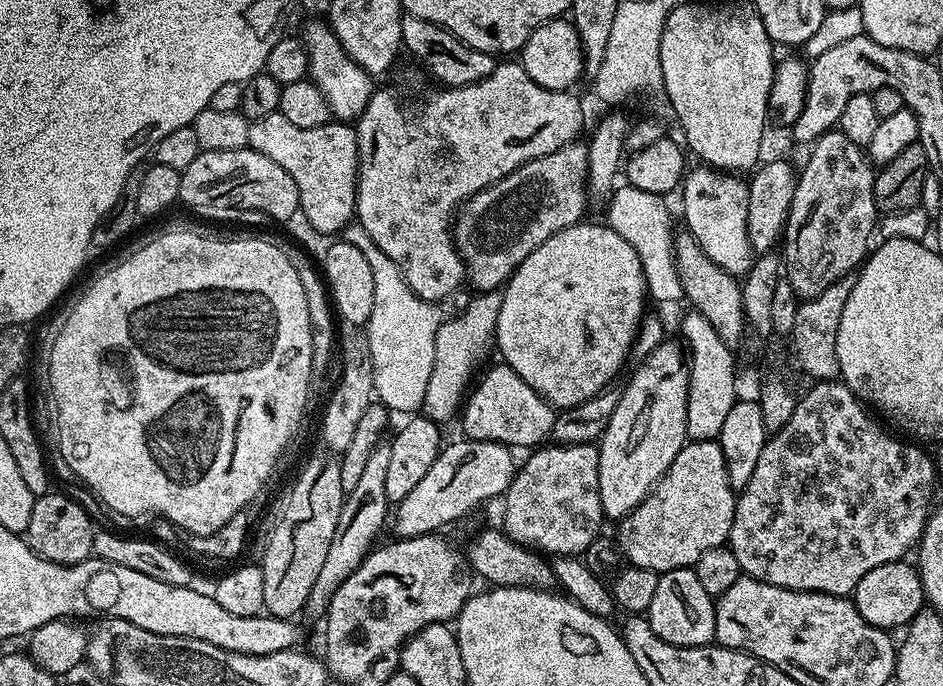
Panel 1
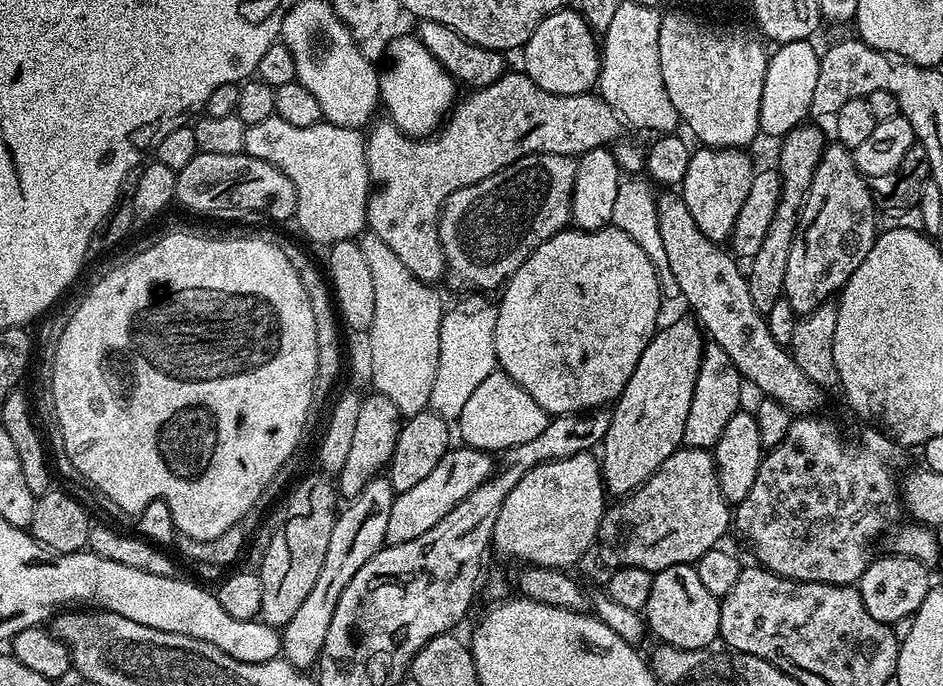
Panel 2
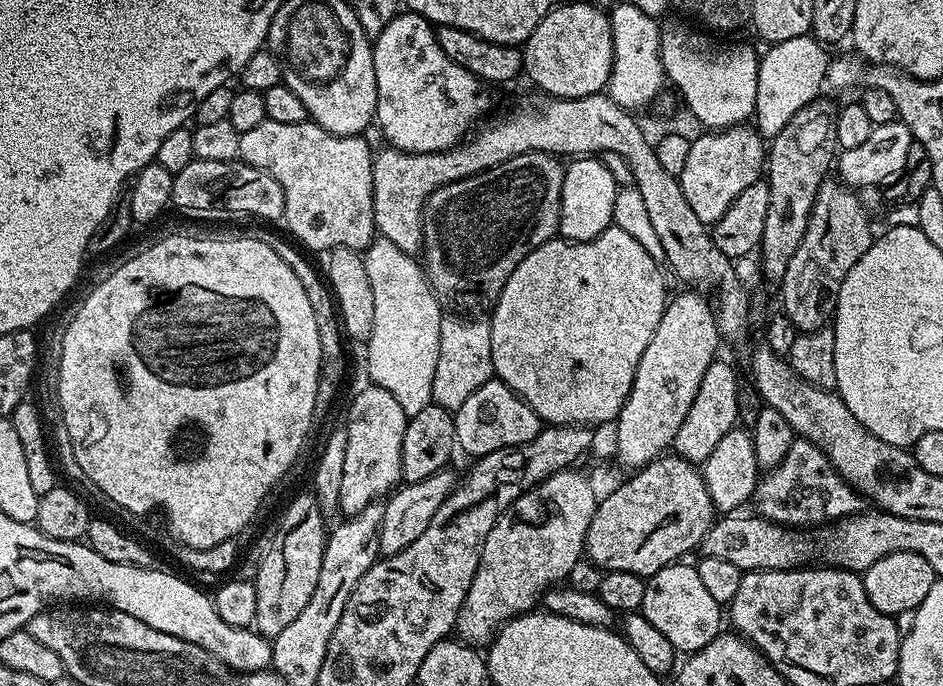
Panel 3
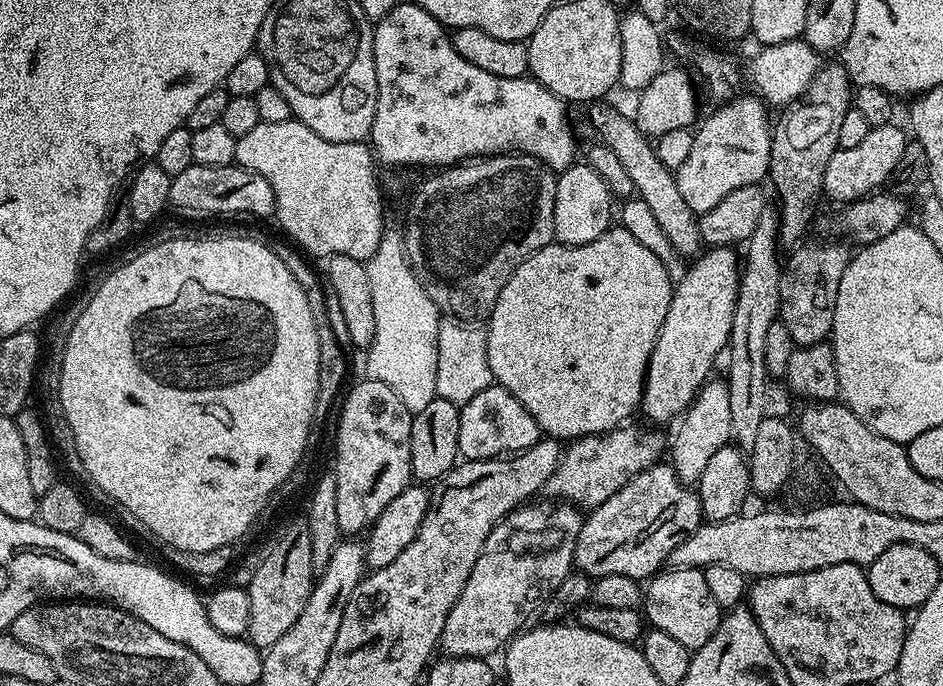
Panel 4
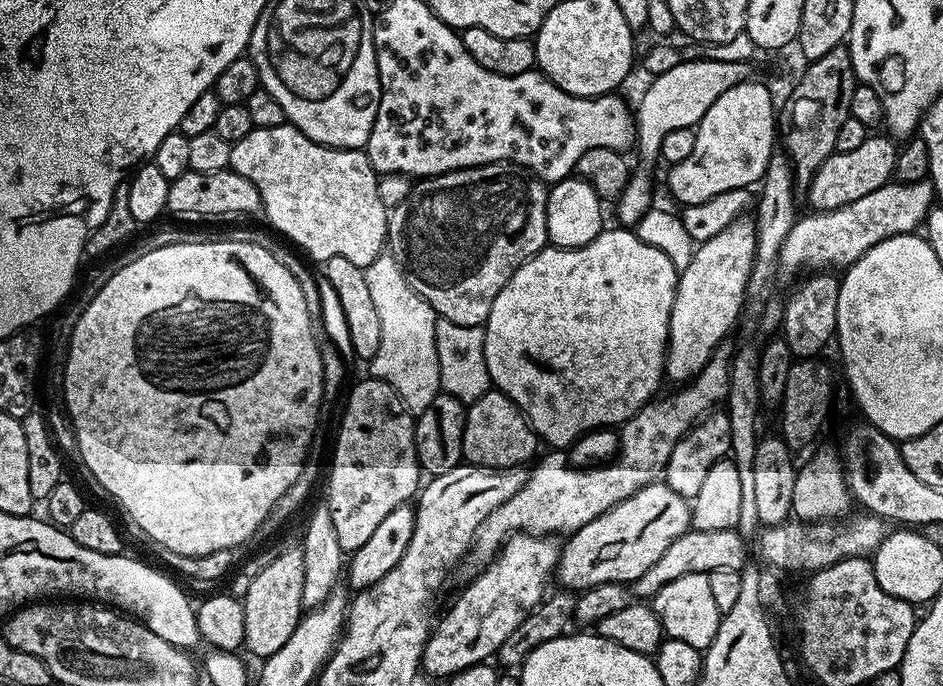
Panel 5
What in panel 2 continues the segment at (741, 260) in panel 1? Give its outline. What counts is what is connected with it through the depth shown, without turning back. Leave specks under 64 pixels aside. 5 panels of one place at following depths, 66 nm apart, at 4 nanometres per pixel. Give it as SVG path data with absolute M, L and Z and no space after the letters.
M707 146L697 147L693 151L682 185L682 195L694 222L698 222L698 230L702 230L706 238L724 242L731 237L738 210L742 210L742 202L746 202L746 194L750 194L752 185L754 167L752 168L752 160L748 154L738 148Z

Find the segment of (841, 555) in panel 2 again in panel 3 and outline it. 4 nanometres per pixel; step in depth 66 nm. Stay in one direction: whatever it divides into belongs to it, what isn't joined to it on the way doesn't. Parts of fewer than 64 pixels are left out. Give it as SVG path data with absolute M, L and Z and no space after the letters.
M797 439L786 450L786 458L778 462L776 468L767 469L766 475L756 485L754 497L755 511L763 519L772 524L783 524L790 528L812 530L815 524L831 525L837 520L843 520L846 516L857 515L861 511L862 497L855 488L851 488L836 472L835 466L829 462L826 454L817 444L811 444L808 440Z

